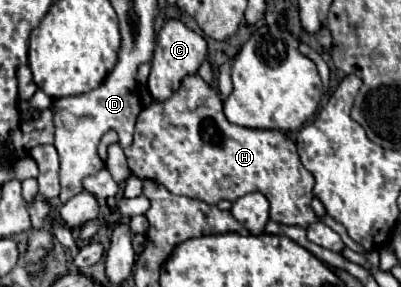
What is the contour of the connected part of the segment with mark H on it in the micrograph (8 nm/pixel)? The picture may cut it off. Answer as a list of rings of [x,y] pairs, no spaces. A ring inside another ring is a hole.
[[[198,74],[186,76],[180,88],[166,102],[152,102],[138,114],[134,142],[124,150],[124,154],[128,168],[136,178],[154,180],[172,194],[196,198],[206,204],[218,204],[220,200],[234,202],[248,192],[262,192],[270,202],[270,220],[300,228],[308,228],[318,220],[310,206],[314,198],[314,176],[302,166],[296,144],[280,130],[252,130],[230,124],[222,112],[218,92],[210,88]]]

